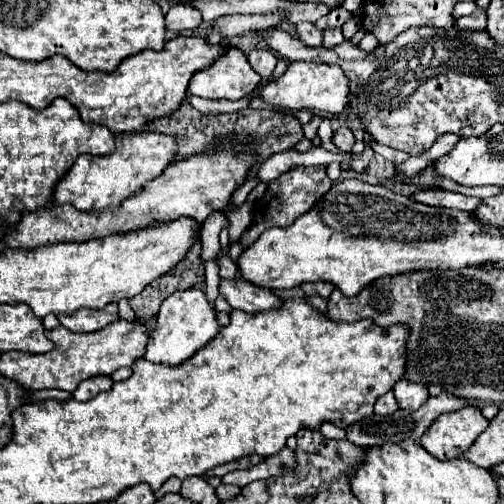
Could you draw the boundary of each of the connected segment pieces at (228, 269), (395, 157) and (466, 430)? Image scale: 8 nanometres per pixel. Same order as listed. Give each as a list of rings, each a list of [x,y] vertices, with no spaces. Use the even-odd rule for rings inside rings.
[[[219,257],[219,265],[221,265],[221,279],[235,279],[237,275],[237,265],[229,259],[229,257]]]
[[[372,140],[372,149],[393,163],[402,163],[410,157],[410,155],[405,152],[378,144],[377,142],[374,142],[374,140]]]
[[[463,407],[459,411],[451,411],[451,413],[443,413],[439,415],[433,425],[427,429],[427,433],[421,437],[421,447],[427,449],[433,457],[437,459],[453,459],[453,457],[461,457],[471,445],[473,441],[487,429],[489,419],[483,417],[479,407]]]

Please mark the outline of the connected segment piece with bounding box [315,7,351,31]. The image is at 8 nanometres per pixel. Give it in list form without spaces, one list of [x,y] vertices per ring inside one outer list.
[[[335,7],[335,9],[331,9],[325,17],[317,19],[315,27],[321,29],[321,31],[331,29],[331,27],[341,27],[349,17],[351,17],[351,13],[347,13],[347,9],[343,9],[343,7]]]

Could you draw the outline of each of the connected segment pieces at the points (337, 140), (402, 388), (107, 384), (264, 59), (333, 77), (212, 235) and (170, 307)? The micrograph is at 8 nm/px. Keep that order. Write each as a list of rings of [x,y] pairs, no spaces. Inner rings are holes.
[[[341,127],[341,129],[335,131],[335,135],[333,135],[333,143],[335,143],[341,151],[351,153],[351,149],[353,149],[353,145],[355,145],[355,135],[351,133],[351,129]]]
[[[405,379],[395,383],[393,393],[395,393],[399,409],[407,409],[407,411],[417,411],[429,397],[429,393],[427,393],[427,389],[423,389],[423,385],[415,385]]]
[[[99,375],[99,377],[91,377],[91,379],[85,379],[75,391],[73,391],[73,397],[77,401],[89,401],[93,399],[95,395],[103,393],[103,391],[109,391],[113,385],[113,379],[111,377],[105,377],[105,375]]]
[[[253,49],[247,59],[251,67],[261,75],[261,79],[269,79],[277,65],[277,57],[271,51],[263,51],[263,49]]]
[[[295,61],[287,67],[287,71],[275,79],[267,81],[259,87],[259,97],[275,107],[285,109],[317,109],[339,115],[347,105],[347,79],[337,65],[323,65],[323,63],[303,63]]]
[[[215,211],[203,222],[201,230],[201,259],[203,259],[203,262],[218,255],[221,248],[219,234],[225,221],[225,213]]]
[[[185,289],[185,291],[175,291],[171,297],[167,297],[157,313],[157,325],[149,333],[149,343],[145,351],[145,359],[153,363],[165,363],[165,365],[179,365],[195,349],[201,349],[211,337],[219,333],[221,325],[217,321],[217,311],[213,305],[207,301],[207,295],[201,289]]]

